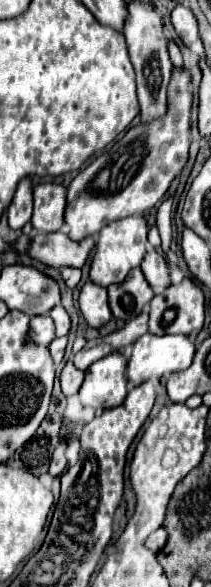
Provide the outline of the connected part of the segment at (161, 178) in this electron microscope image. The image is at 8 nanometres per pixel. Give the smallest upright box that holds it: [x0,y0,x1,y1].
[64,66,192,240]

